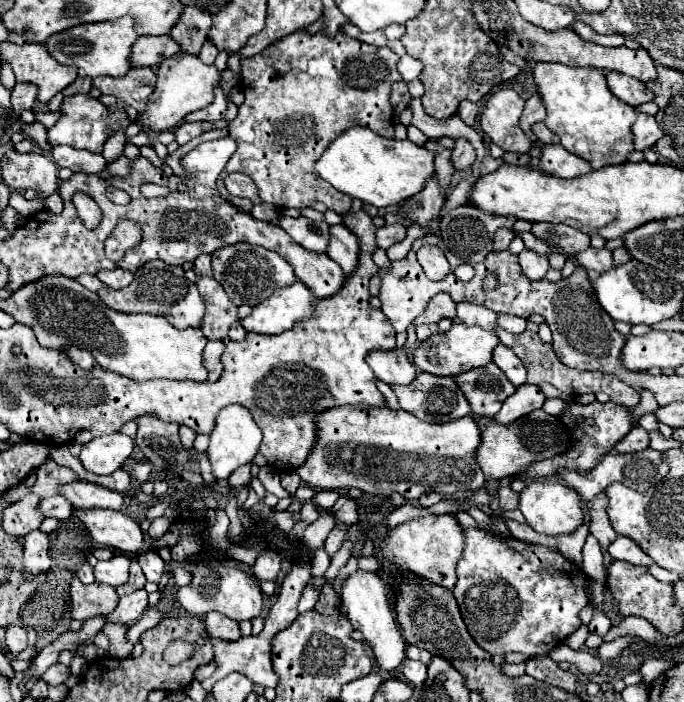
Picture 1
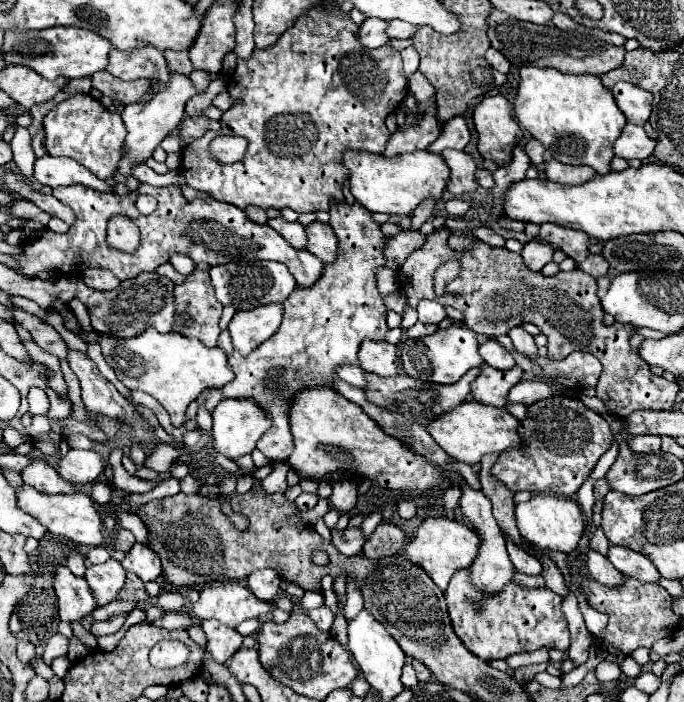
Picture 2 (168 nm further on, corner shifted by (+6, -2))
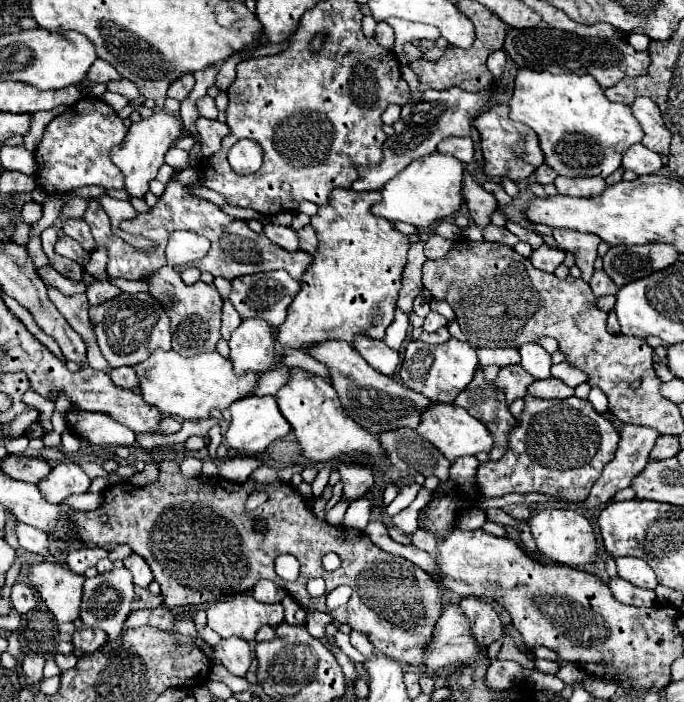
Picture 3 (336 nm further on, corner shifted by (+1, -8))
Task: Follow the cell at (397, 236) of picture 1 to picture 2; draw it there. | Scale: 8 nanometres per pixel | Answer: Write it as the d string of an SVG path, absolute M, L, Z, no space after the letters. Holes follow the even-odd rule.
M412 230L390 236L386 242L386 266L398 270L416 248L424 246L424 242L426 242L426 234L412 232Z

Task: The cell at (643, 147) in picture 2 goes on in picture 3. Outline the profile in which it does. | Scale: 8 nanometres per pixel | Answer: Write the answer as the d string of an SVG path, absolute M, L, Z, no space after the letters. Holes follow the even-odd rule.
M641 142L633 144L625 154L623 154L623 168L633 170L637 174L653 174L661 170L663 162L661 156L649 148L645 148Z

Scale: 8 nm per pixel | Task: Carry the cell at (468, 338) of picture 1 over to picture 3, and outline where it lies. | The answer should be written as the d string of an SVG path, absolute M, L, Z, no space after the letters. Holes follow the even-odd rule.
M449 338L445 344L427 348L419 340L411 340L405 348L405 360L401 366L401 380L411 390L421 392L423 396L431 398L433 402L453 402L457 394L471 382L477 372L477 354L469 342Z

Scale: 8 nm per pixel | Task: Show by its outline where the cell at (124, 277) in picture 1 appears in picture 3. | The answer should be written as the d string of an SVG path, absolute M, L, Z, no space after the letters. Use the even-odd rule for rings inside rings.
M95 280L95 282L87 284L87 292L85 292L85 294L87 294L87 298L89 298L89 304L93 306L93 304L101 304L101 302L105 302L105 300L109 300L109 298L119 296L121 290L119 290L115 284L111 284L109 280L103 280L103 282Z

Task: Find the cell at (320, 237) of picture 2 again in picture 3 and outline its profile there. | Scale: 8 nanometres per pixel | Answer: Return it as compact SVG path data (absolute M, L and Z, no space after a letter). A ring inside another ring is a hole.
M305 226L297 234L299 234L299 246L301 246L301 250L309 252L309 254L315 254L315 250L319 248L319 238L317 238L315 228L313 226Z

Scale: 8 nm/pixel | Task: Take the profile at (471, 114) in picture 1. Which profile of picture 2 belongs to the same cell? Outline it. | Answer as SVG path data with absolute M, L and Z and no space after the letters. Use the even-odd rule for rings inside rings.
M454 116L444 124L444 132L442 136L430 144L430 152L440 154L446 148L454 148L454 150L464 150L464 146L470 142L470 132L466 126L466 120L462 116Z

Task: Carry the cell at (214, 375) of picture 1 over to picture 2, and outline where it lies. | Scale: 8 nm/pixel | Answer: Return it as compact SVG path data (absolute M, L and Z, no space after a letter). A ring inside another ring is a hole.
M211 388L208 390L205 390L196 400L198 404L198 412L195 420L197 421L197 424L201 430L211 430L212 428L212 416L211 414L206 410L204 406L204 400L208 393L212 390L215 390L217 388Z

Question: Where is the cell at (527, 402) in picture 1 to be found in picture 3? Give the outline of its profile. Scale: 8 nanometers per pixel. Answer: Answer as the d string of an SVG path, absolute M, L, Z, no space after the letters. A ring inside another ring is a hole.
M545 378L545 380L535 380L529 386L529 396L533 398L569 398L573 396L573 388L565 386L561 380L557 378Z

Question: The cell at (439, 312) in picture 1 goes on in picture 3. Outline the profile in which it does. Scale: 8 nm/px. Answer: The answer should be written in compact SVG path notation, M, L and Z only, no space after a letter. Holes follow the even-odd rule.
M431 310L431 312L427 314L427 318L425 318L423 330L425 330L425 332L437 332L441 326L447 326L447 318Z

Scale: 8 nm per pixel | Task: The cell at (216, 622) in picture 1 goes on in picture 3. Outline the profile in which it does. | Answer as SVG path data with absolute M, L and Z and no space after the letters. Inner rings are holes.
M225 638L213 648L215 658L235 676L245 676L251 666L251 648L243 638Z

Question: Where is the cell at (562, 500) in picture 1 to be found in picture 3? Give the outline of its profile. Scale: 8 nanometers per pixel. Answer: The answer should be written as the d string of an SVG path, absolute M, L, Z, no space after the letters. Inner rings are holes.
M545 508L537 510L529 518L529 530L537 542L537 550L547 556L551 562L565 564L565 566L583 566L595 560L597 544L595 544L595 532L589 524L589 520L577 510L561 510L561 508Z

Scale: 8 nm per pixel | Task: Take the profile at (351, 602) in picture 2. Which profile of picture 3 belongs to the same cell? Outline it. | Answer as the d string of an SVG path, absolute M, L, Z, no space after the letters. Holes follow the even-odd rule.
M351 630L351 644L367 658L367 656L371 656L373 652L375 652L375 648L373 648L373 644L369 642L369 638L363 634L363 632L357 632L357 630Z

